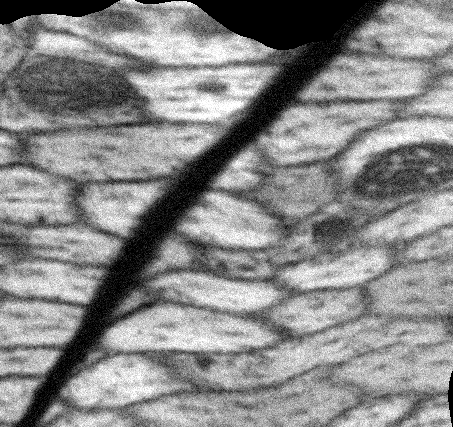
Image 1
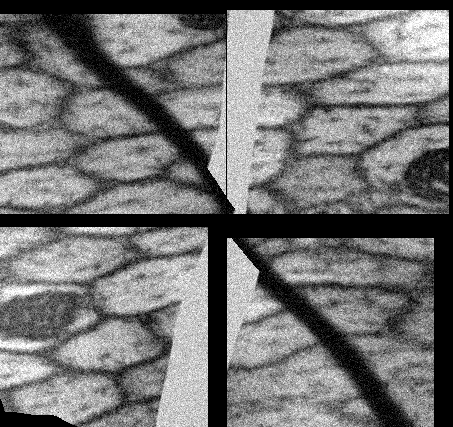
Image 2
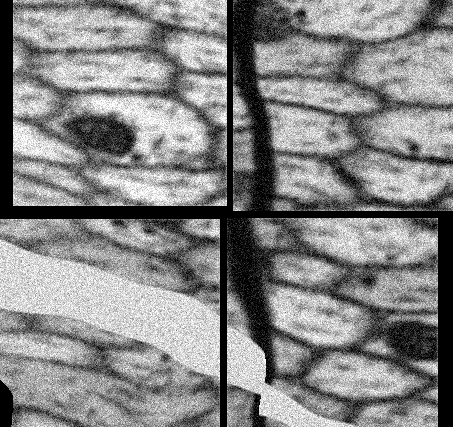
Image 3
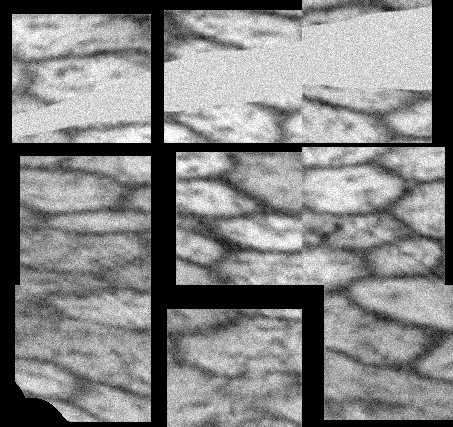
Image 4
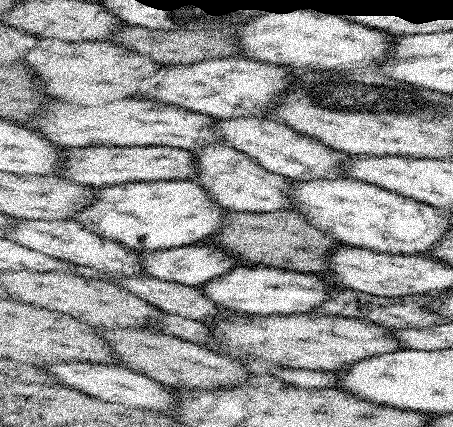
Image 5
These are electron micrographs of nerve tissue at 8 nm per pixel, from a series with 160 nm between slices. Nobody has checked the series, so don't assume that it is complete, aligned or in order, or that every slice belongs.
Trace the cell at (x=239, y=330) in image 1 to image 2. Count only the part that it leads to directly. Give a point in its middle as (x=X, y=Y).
(x=141, y=288)

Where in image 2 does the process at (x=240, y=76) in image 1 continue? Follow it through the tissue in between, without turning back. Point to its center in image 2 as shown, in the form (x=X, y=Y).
(x=144, y=34)

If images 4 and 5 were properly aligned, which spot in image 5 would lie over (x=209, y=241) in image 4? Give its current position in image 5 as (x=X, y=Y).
(x=151, y=305)

